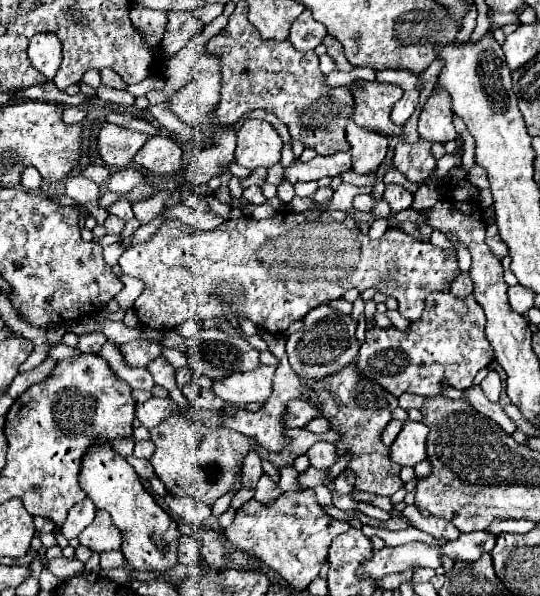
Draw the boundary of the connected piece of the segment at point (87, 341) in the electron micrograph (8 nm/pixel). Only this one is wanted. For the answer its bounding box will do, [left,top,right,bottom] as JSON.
[78,333,106,353]

